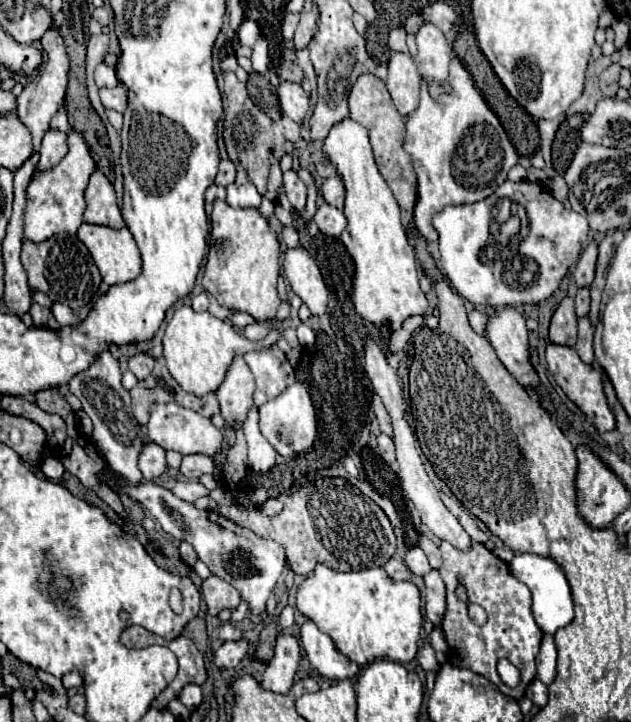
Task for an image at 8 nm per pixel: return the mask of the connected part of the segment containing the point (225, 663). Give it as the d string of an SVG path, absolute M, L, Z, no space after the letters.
M240 638L236 642L224 642L216 654L214 654L214 662L218 668L234 668L246 654L248 654L248 640Z

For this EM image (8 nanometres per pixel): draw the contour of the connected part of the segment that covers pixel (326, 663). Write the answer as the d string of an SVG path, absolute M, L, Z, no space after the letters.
M306 620L302 626L302 644L312 668L322 676L330 680L352 680L358 676L360 666L342 656L330 636L320 632L312 620Z

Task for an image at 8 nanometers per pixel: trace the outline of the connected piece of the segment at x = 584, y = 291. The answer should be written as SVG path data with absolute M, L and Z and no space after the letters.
M584 286L576 294L576 314L578 314L578 318L586 316L588 310L590 310L590 288Z

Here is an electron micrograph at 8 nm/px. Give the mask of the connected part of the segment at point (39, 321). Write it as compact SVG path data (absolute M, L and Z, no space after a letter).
M32 304L30 306L30 316L34 320L34 326L46 326L48 324L48 316L50 316L50 310L48 308L42 308L40 304Z

